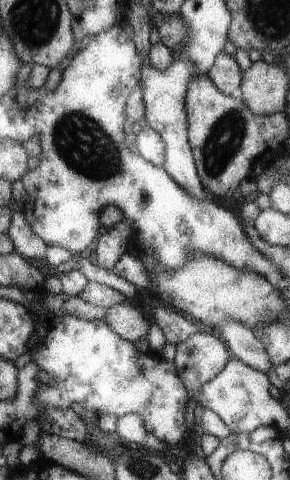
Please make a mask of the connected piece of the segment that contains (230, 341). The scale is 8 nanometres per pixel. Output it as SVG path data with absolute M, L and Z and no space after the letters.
M224 321L218 327L218 337L226 339L226 347L230 355L244 361L248 367L262 371L264 374L270 369L270 361L266 357L264 347L258 343L254 333L244 325L234 321Z

